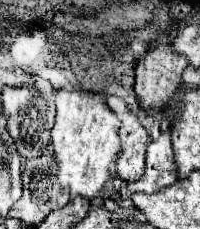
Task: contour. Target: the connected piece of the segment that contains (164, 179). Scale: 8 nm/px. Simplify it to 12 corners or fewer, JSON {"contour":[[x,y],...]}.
{"contour":[[170,131],[148,145],[144,177],[123,186],[136,191],[158,193],[178,181]]}

